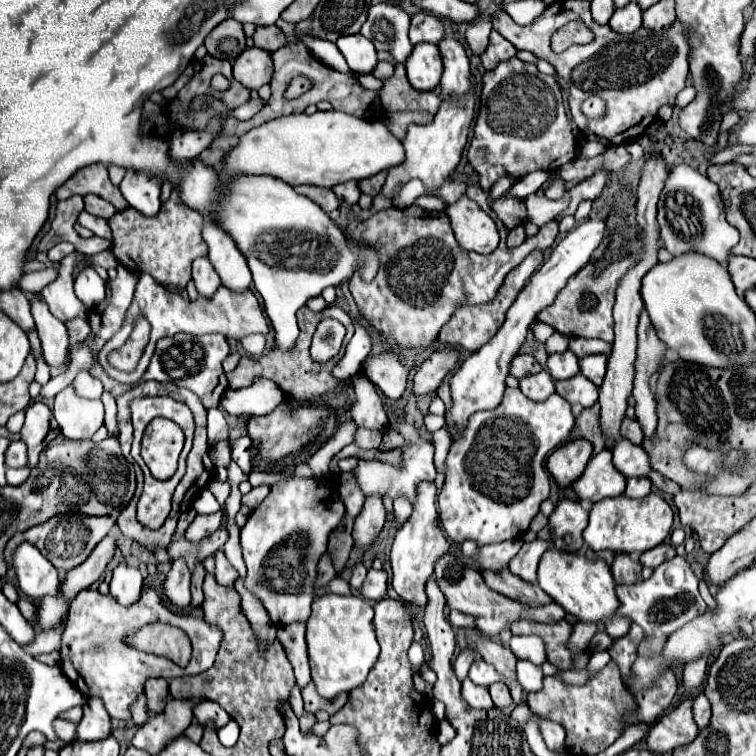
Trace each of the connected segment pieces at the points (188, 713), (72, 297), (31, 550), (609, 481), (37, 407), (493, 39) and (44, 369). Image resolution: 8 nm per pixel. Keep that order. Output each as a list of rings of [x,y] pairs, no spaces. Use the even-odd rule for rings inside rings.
[[[169,699],[169,707],[161,715],[151,715],[137,729],[133,745],[145,749],[149,755],[157,755],[171,739],[179,737],[191,725],[195,705],[197,703]]]
[[[69,253],[67,257],[61,259],[59,263],[59,275],[52,283],[45,286],[41,295],[49,305],[49,311],[67,323],[69,319],[75,317],[87,317],[85,305],[77,299],[73,289],[73,269],[77,265],[77,253]]]
[[[21,543],[13,551],[13,571],[19,581],[19,589],[31,597],[41,599],[45,595],[57,595],[61,583],[57,569],[37,551],[31,543]]]
[[[603,449],[589,463],[585,473],[571,485],[579,499],[589,499],[591,503],[605,497],[617,497],[625,491],[627,479],[613,467],[611,451]]]
[[[35,401],[33,405],[27,407],[27,417],[25,417],[25,425],[21,429],[21,441],[27,445],[27,457],[29,469],[35,469],[39,463],[39,455],[41,451],[59,435],[59,425],[53,419],[51,409],[41,403]]]
[[[493,29],[491,31],[491,37],[489,37],[489,45],[487,45],[485,53],[481,55],[481,63],[483,63],[483,67],[487,71],[491,71],[501,61],[507,61],[507,59],[515,57],[515,53],[517,53],[517,49],[497,29]]]
[[[33,351],[33,357],[35,357],[35,361],[37,361],[37,373],[35,373],[35,381],[39,383],[39,385],[45,385],[51,377],[49,377],[49,365],[43,361],[43,355],[39,355],[39,353],[35,353]]]

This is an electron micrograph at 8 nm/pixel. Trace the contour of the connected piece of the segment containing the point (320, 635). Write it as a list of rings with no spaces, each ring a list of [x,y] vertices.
[[[325,593],[315,597],[311,617],[307,619],[307,649],[311,677],[317,691],[331,699],[359,687],[379,657],[379,643],[371,625],[373,607],[359,595]]]

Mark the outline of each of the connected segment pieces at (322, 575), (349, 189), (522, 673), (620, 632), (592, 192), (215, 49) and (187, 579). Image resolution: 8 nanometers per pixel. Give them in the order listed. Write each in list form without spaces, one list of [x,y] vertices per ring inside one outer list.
[[[325,553],[325,555],[321,557],[317,569],[319,569],[319,575],[317,575],[317,587],[325,587],[325,585],[327,585],[327,583],[337,575],[331,553]]]
[[[347,181],[347,183],[339,183],[333,187],[335,195],[341,199],[341,201],[347,201],[347,203],[357,203],[359,201],[359,187],[357,187],[357,181]]]
[[[519,661],[517,663],[517,681],[521,683],[525,693],[539,691],[541,689],[541,681],[543,681],[543,671],[541,671],[541,667],[537,667],[533,663]]]
[[[613,619],[613,623],[609,625],[609,629],[607,629],[607,633],[613,637],[613,639],[619,639],[619,637],[623,637],[623,635],[627,635],[627,631],[629,631],[629,621],[627,619]]]
[[[599,169],[599,171],[595,171],[589,179],[581,181],[577,187],[573,187],[573,189],[571,189],[571,207],[569,207],[569,211],[575,213],[577,205],[579,205],[581,201],[585,201],[585,199],[591,199],[591,201],[597,199],[597,197],[603,193],[609,177],[611,177],[609,171]]]
[[[225,19],[207,35],[205,47],[209,55],[217,59],[233,61],[239,53],[245,51],[245,35],[243,35],[241,23],[233,19]]]
[[[175,559],[171,571],[167,573],[167,579],[163,583],[167,599],[177,605],[179,609],[187,609],[191,603],[191,571],[185,563],[185,559]]]

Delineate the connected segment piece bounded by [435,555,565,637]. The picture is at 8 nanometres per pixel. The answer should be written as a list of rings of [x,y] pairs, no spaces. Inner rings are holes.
[[[447,555],[445,559],[439,559],[437,561],[437,567],[435,567],[435,579],[439,583],[439,589],[445,593],[445,599],[447,599],[447,605],[451,609],[457,609],[461,613],[467,613],[467,615],[473,615],[475,617],[475,625],[481,633],[489,635],[489,637],[497,637],[503,629],[509,629],[515,621],[521,621],[521,619],[527,619],[527,621],[543,621],[543,623],[555,623],[557,619],[563,619],[565,611],[561,609],[561,605],[557,603],[549,603],[549,605],[539,605],[539,607],[529,607],[521,601],[513,601],[513,599],[507,599],[505,595],[489,589],[481,577],[479,571],[475,569],[469,569],[469,567],[463,567],[463,563],[453,557],[453,555]]]

